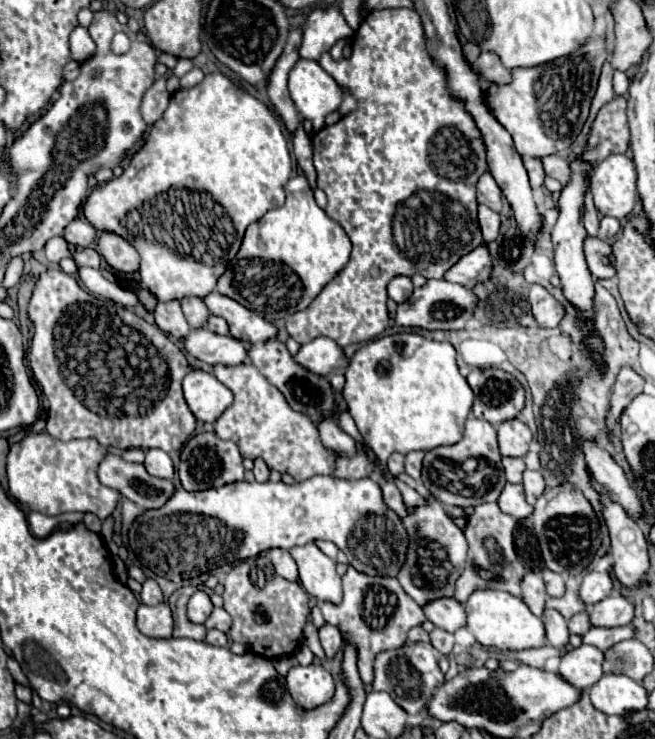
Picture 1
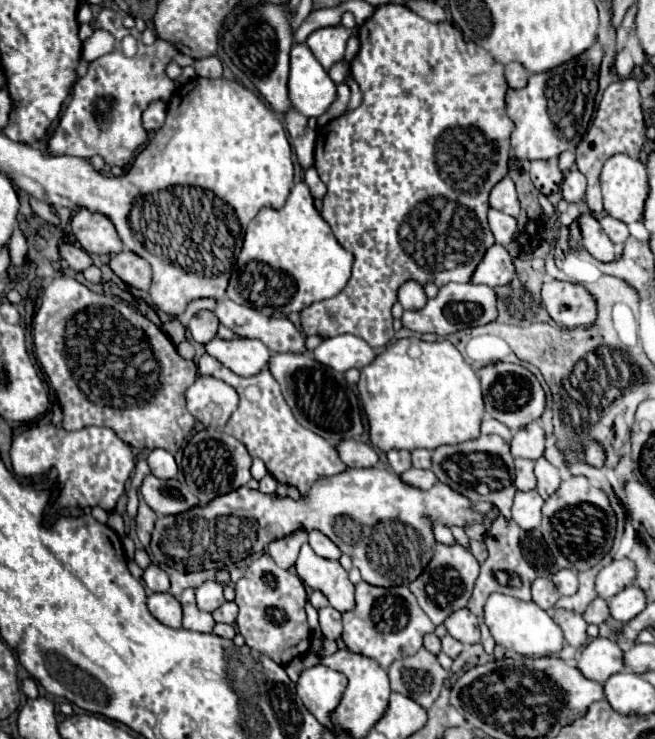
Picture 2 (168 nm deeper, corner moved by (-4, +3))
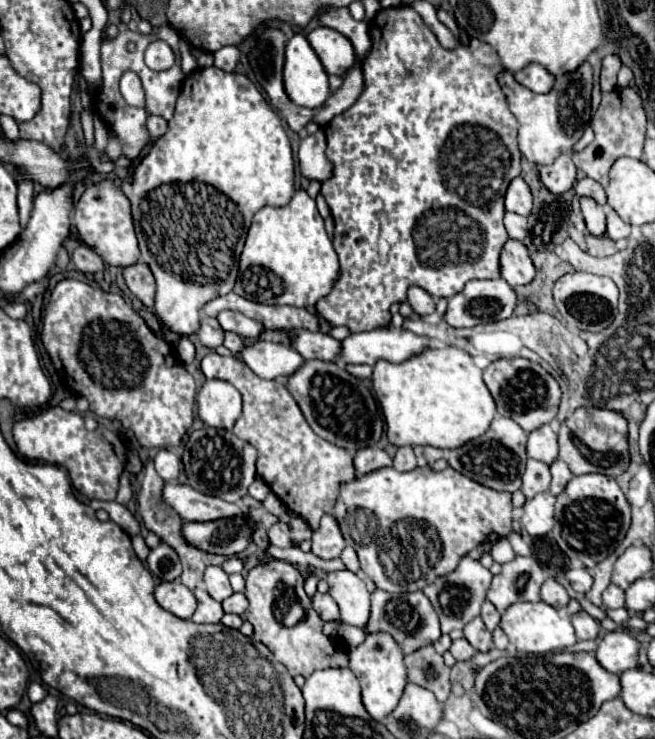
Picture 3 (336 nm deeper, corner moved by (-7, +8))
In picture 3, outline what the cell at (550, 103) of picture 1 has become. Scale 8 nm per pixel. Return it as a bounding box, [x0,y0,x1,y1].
[499,61,593,165]

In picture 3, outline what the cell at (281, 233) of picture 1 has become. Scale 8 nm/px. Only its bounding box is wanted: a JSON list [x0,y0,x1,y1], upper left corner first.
[233,189,339,309]

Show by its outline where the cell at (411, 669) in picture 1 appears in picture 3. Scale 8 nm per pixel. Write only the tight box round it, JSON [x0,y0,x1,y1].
[405,647,451,703]

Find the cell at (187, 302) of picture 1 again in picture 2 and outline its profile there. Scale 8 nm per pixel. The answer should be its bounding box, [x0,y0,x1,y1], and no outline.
[188,310,218,344]

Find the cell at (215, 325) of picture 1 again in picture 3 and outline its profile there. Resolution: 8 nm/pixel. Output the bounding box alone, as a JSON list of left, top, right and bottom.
[223,331,245,353]

